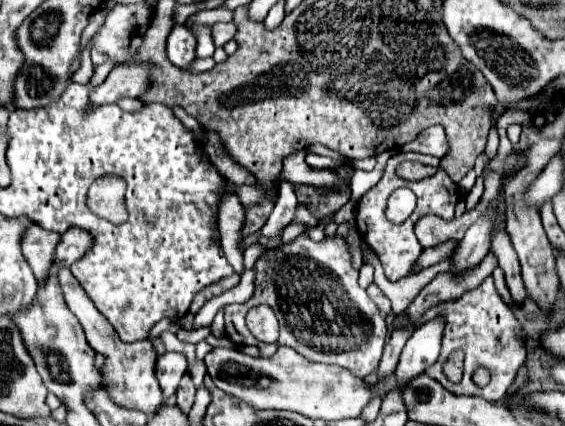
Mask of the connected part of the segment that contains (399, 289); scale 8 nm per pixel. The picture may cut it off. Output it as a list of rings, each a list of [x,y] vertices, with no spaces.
[[[452,254],[433,266],[418,272],[418,274],[408,274],[406,278],[398,280],[398,282],[390,282],[386,276],[384,276],[384,270],[382,266],[376,268],[376,274],[374,274],[374,282],[382,288],[382,292],[388,296],[388,300],[392,302],[392,310],[394,314],[400,314],[408,308],[410,300],[416,298],[416,294],[434,278],[437,274],[447,272],[452,265]]]

